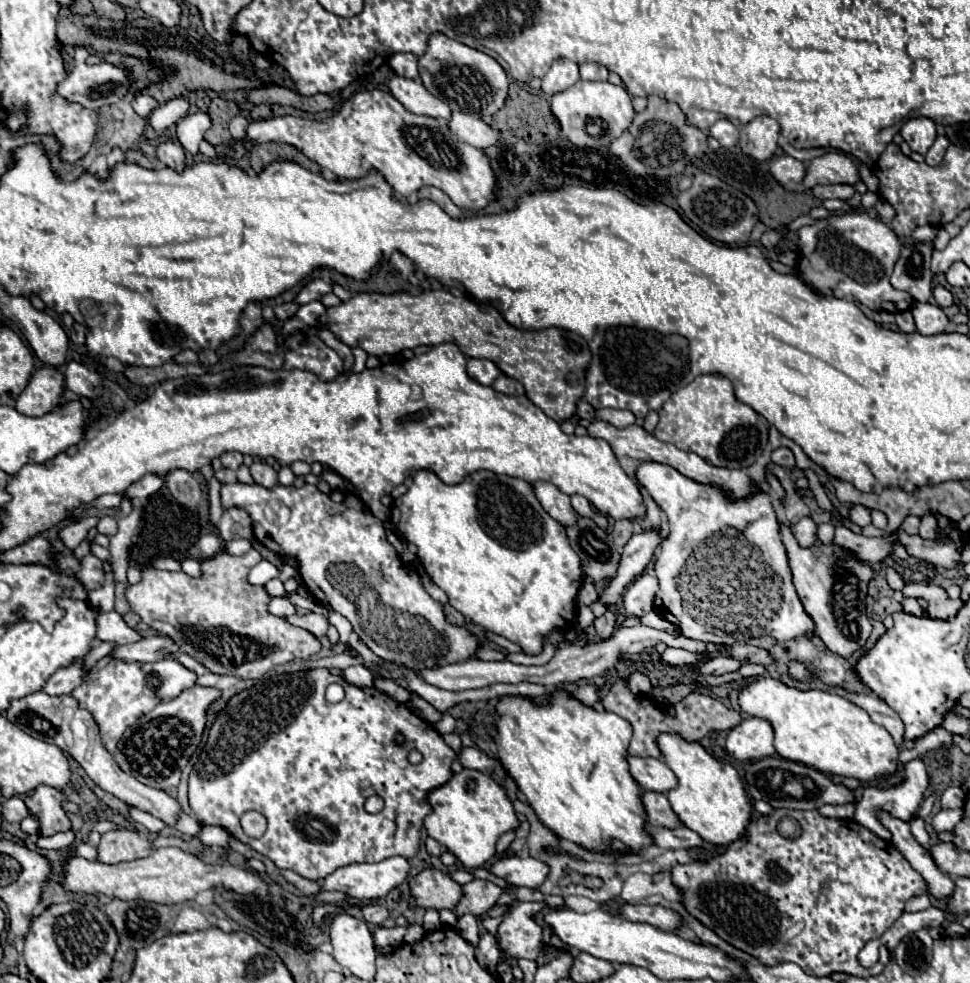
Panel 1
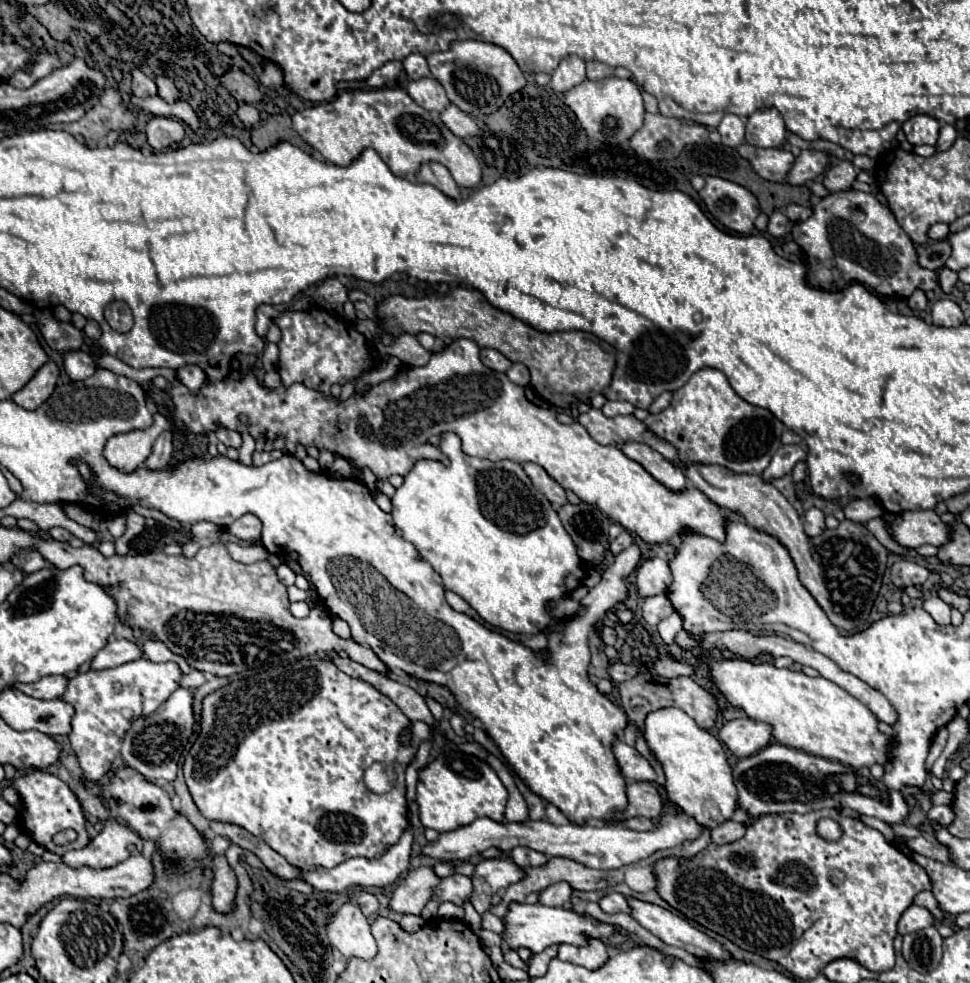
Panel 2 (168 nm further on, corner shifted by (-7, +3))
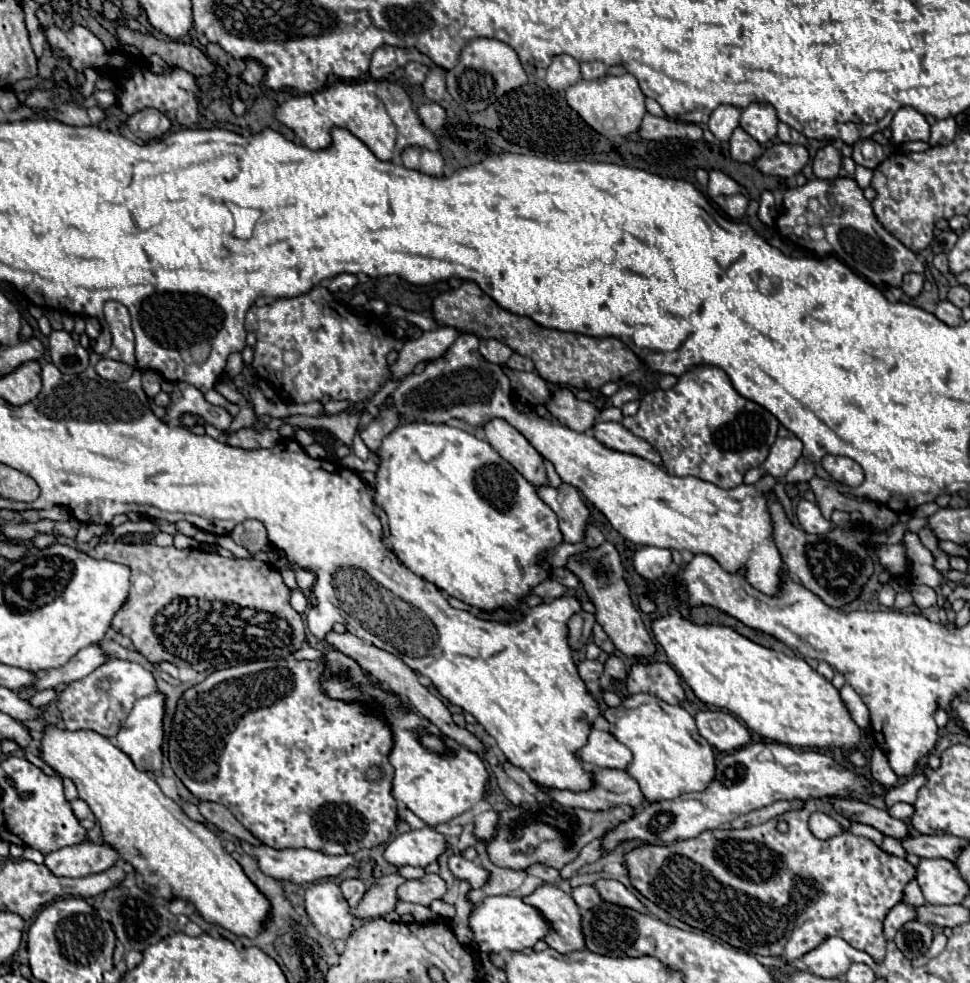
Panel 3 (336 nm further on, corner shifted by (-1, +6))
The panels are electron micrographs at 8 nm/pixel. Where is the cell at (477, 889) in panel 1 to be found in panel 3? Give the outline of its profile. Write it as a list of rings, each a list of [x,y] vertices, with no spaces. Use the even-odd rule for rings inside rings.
[[[424,875],[414,881],[406,881],[398,887],[398,899],[406,903],[430,905],[434,899],[442,899],[446,893],[446,883],[438,875]]]

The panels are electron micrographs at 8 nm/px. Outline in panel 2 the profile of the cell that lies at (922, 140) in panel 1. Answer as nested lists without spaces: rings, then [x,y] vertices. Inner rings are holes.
[[[918,114],[918,116],[912,116],[904,126],[902,130],[906,128],[906,138],[910,144],[918,146],[918,144],[930,144],[934,146],[936,140],[938,140],[938,130],[940,130],[940,124],[936,118],[932,116],[924,116],[924,114]]]

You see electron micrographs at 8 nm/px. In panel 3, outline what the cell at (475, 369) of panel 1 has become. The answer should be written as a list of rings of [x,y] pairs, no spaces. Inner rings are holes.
[[[482,339],[480,341],[480,355],[484,359],[488,359],[490,363],[504,365],[508,361],[508,357],[512,355],[512,349],[508,345],[500,343],[498,339]]]

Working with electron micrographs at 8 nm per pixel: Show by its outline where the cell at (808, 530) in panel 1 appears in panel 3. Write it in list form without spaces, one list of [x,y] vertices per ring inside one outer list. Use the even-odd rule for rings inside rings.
[[[800,499],[798,507],[796,507],[796,517],[798,517],[798,523],[802,525],[802,529],[806,533],[832,531],[832,523],[822,517],[818,505],[814,505],[814,503],[806,501],[806,499]]]

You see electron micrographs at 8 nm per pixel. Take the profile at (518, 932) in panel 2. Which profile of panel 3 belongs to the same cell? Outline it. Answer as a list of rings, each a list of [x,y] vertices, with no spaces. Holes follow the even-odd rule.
[[[484,897],[478,905],[472,905],[472,913],[468,917],[470,931],[474,933],[474,947],[478,951],[522,951],[526,947],[534,947],[536,941],[544,939],[550,925],[544,921],[544,917],[532,907],[526,905],[520,897]]]

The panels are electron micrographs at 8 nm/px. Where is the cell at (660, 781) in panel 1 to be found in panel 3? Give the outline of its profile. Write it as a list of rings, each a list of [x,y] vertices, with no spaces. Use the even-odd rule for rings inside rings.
[[[599,715],[592,725],[588,741],[576,751],[576,757],[588,772],[599,769],[626,769],[632,761],[632,753],[620,741],[608,733],[609,724],[603,715]]]

